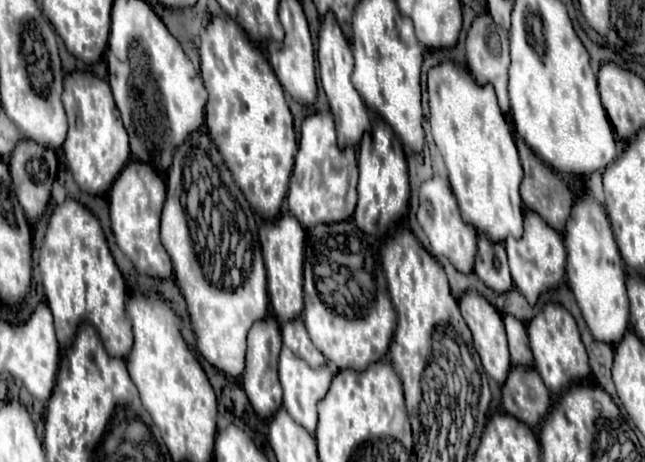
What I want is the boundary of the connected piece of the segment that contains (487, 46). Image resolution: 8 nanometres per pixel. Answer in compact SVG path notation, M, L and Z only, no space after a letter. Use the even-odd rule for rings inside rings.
M488 12L476 16L472 22L472 28L468 30L466 60L468 60L468 70L474 74L476 82L494 84L496 94L498 94L498 104L500 104L502 112L508 112L510 110L510 102L508 102L508 64L510 64L508 32L500 30L500 26L496 26L496 22L492 22L492 16Z

